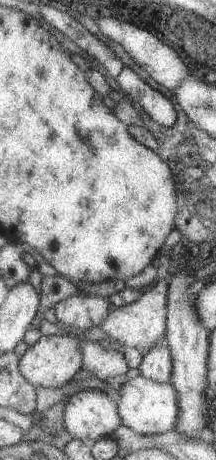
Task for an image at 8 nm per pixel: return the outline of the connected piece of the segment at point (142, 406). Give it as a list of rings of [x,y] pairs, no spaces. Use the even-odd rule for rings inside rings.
[[[140,374],[123,384],[120,392],[118,407],[123,425],[138,435],[160,435],[177,430],[181,414],[180,398],[171,383],[160,383]]]

